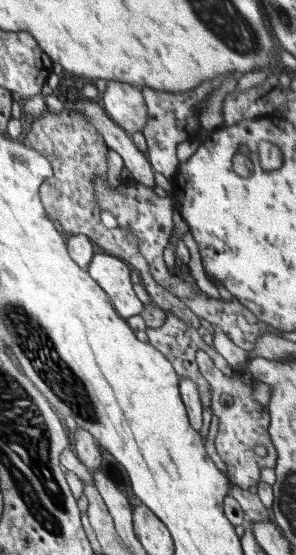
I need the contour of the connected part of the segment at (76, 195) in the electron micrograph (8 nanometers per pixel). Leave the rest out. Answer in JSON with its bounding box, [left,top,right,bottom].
[23,108,201,328]

